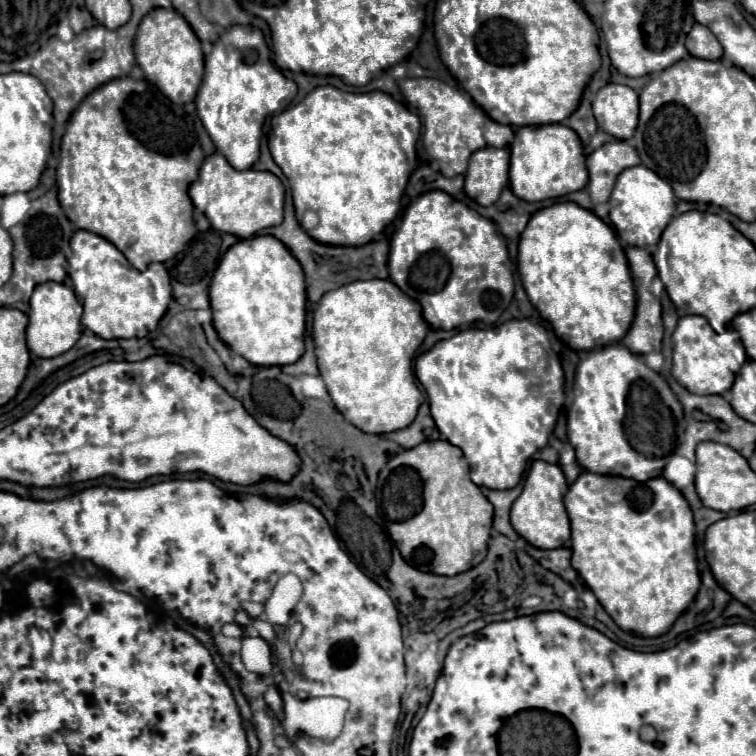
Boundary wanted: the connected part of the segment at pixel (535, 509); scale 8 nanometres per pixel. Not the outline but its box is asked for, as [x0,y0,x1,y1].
[511,460,569,548]

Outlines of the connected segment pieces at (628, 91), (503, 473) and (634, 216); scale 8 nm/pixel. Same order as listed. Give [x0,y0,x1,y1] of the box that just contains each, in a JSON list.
[[593,84,637,140],[415,319,565,490],[609,164,675,248]]

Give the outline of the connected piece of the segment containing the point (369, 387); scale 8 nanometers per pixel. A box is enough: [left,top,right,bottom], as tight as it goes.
[313,280,429,434]

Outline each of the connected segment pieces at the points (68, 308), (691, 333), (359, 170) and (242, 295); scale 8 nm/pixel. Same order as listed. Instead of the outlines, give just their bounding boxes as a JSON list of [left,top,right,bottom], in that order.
[[27,282,83,358],[671,316,747,394],[269,86,420,246],[209,236,305,366]]

